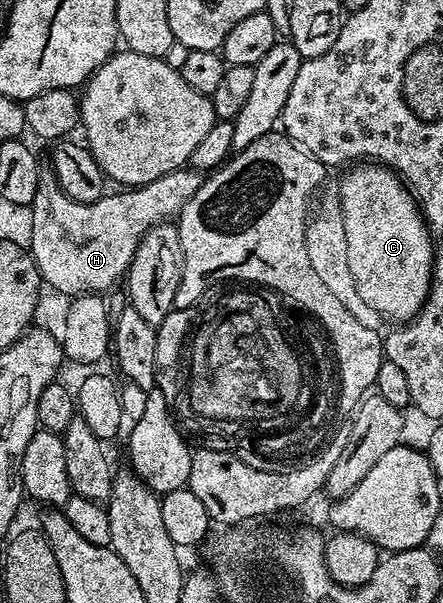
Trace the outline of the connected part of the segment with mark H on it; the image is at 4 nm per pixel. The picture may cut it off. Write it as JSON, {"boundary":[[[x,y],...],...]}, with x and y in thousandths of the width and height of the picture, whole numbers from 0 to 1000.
{"boundary":[[[93,274],[86,313],[77,318],[77,332],[68,343],[68,360],[74,368],[68,420],[81,433],[95,466],[120,473],[131,484],[160,491],[233,489],[235,481],[248,479],[269,461],[273,466],[287,456],[289,441],[302,431],[302,418],[321,391],[330,391],[334,380],[395,363],[406,347],[433,330],[438,318],[447,318],[460,297],[463,290],[454,284],[409,279],[327,308],[280,312],[269,317],[273,322],[246,320],[242,327],[223,328],[219,335],[178,335],[158,332],[158,325],[140,318],[115,274]]]}

